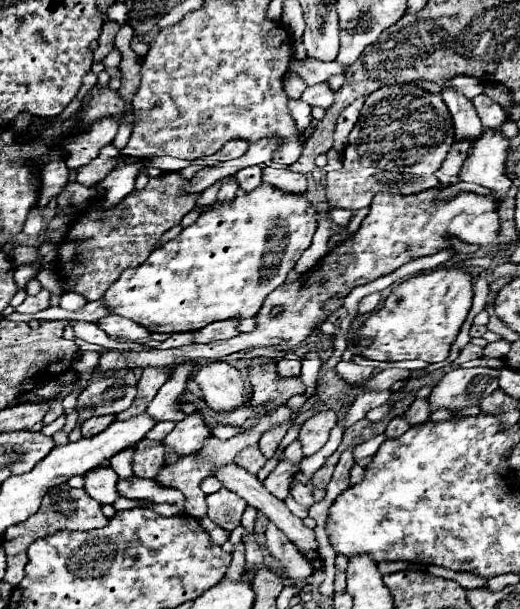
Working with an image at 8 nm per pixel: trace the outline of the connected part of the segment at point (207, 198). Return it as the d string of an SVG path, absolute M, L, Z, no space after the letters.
M214 183L214 187L210 187L210 191L204 191L204 193L198 197L198 201L196 201L196 209L204 209L204 207L216 203L218 189L220 189L220 183Z

